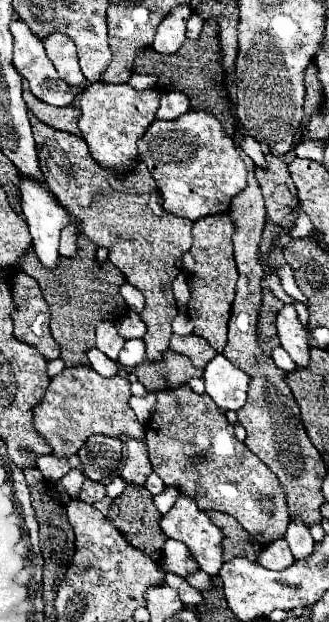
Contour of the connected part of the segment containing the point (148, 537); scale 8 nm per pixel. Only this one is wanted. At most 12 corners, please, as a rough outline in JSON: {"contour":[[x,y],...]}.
{"contour":[[126,484],[108,518],[130,544],[162,556],[162,514],[146,486]]}

